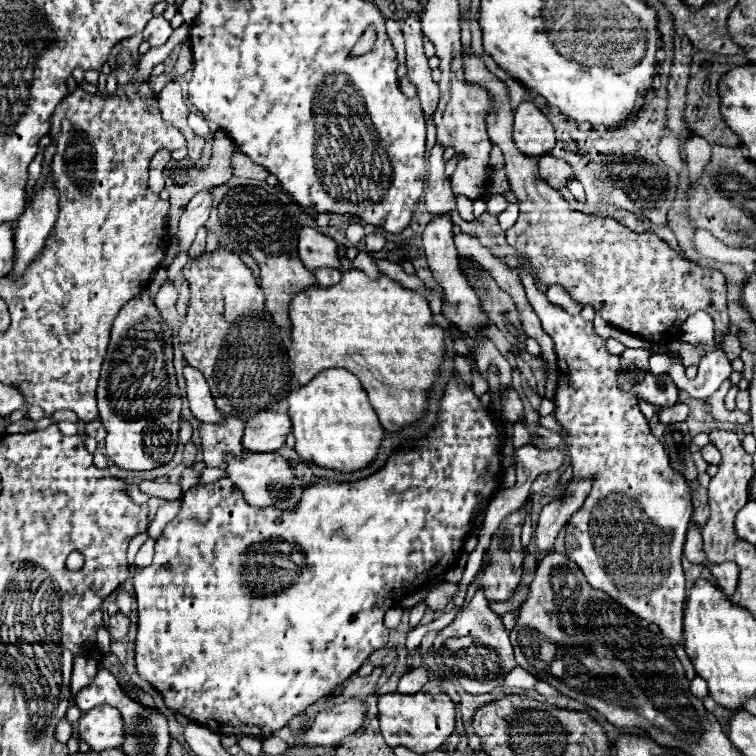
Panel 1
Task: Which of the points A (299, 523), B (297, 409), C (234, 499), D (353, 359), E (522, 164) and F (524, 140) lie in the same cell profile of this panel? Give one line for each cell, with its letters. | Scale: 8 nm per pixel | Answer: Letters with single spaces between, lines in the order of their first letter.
A C
B
D
E
F

